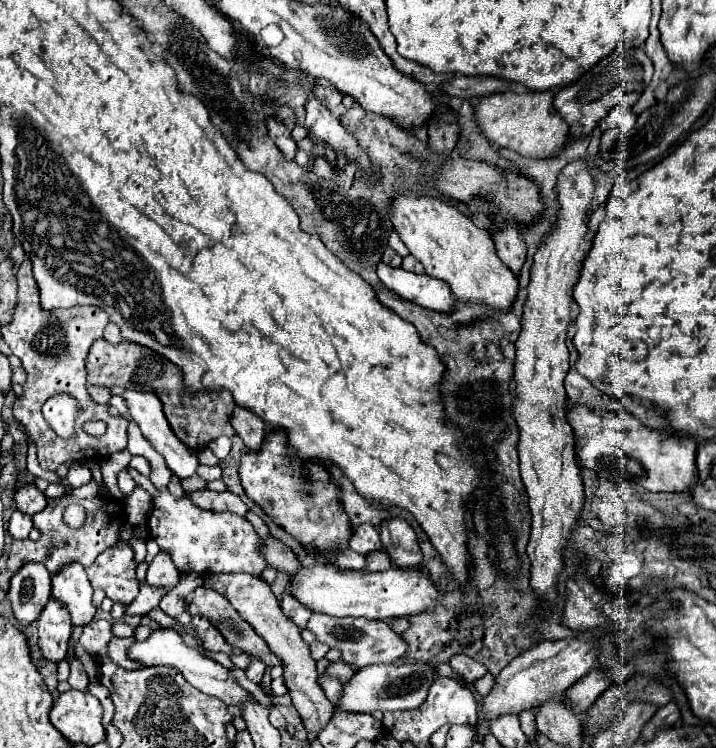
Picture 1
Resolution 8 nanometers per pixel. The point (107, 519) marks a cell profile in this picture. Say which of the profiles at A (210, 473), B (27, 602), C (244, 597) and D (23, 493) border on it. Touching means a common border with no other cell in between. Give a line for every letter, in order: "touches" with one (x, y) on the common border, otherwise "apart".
A: apart
B: touches (37, 562)
C: apart
D: touches (43, 509)

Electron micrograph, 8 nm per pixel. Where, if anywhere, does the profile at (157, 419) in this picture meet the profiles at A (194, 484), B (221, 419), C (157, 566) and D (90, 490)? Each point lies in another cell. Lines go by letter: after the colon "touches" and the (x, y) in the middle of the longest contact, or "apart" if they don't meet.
A: touches (187, 477)
B: touches (165, 416)
C: apart
D: apart

